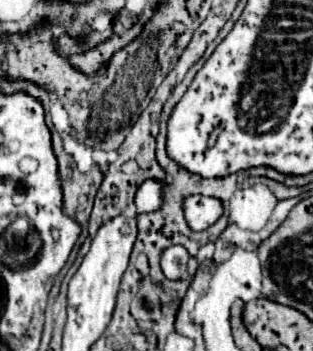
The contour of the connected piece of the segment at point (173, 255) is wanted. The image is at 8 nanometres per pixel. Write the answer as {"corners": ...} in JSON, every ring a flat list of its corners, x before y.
{"corners":[[169,246,161,254,161,270,169,280,179,280,187,274,187,262,189,262,189,252,181,246]]}

